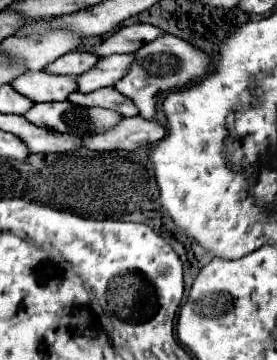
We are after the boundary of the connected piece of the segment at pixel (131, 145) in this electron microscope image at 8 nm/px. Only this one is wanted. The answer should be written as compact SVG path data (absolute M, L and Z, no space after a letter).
M130 117L118 121L112 129L106 129L104 133L90 135L82 139L82 147L90 151L134 151L144 145L158 143L166 135L164 127L156 121L146 121L142 117Z

